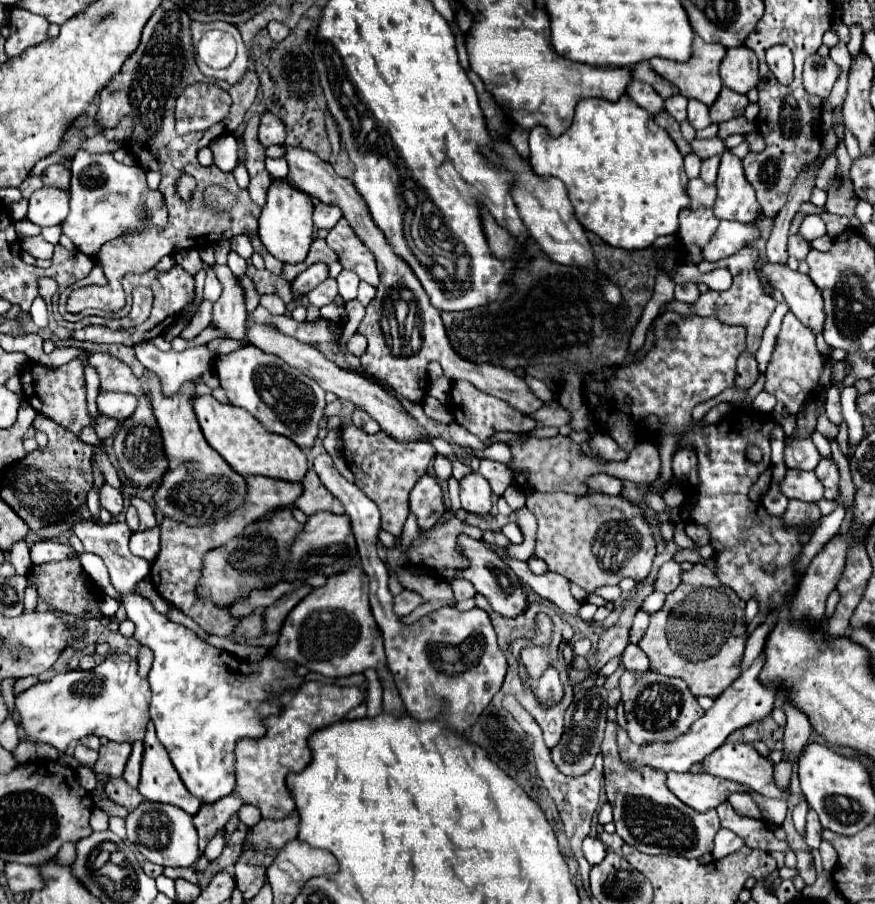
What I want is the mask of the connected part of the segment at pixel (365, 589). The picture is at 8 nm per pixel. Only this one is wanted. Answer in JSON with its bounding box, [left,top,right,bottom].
[271,567,405,717]

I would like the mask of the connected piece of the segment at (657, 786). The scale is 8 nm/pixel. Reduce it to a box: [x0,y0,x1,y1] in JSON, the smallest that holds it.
[601,723,719,859]

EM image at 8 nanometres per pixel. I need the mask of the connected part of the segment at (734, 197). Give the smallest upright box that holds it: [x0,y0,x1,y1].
[713,151,761,223]

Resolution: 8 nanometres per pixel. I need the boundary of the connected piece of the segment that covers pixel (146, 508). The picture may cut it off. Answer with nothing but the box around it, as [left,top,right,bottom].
[131,497,157,531]

